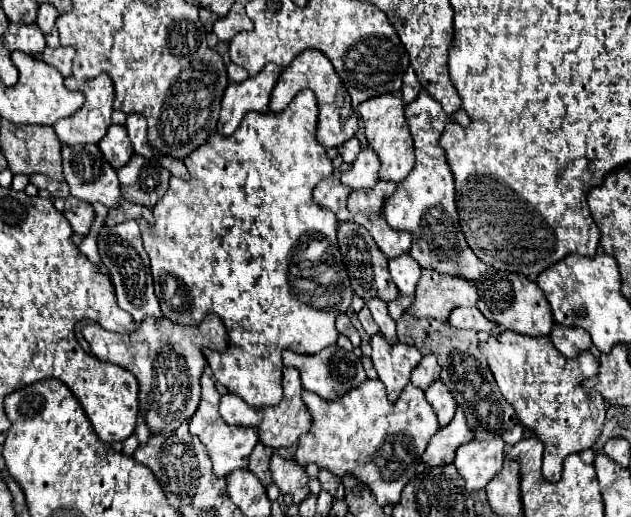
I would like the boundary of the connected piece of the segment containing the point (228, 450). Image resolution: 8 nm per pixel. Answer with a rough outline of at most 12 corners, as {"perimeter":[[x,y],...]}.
{"perimeter":[[201,376],[201,404],[189,422],[219,478],[247,460],[255,428],[229,426],[217,412],[219,392]]}

